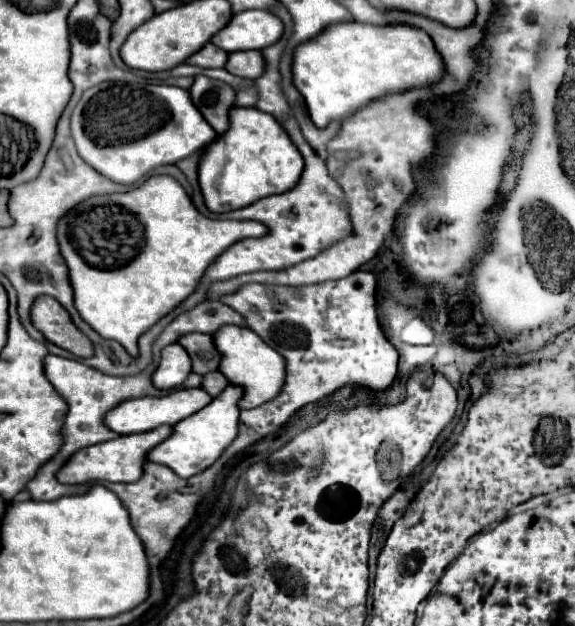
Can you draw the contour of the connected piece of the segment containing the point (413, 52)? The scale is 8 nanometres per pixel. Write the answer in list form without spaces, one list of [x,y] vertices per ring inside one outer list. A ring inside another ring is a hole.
[[[346,21],[338,25],[328,25],[318,37],[296,45],[292,51],[292,83],[304,97],[310,119],[316,127],[326,127],[332,119],[342,121],[354,111],[368,105],[372,99],[382,97],[386,93],[406,91],[410,87],[430,85],[438,81],[444,73],[444,63],[438,51],[432,45],[432,39],[426,31],[416,29],[406,23],[390,23],[390,25],[370,25],[358,21]]]

